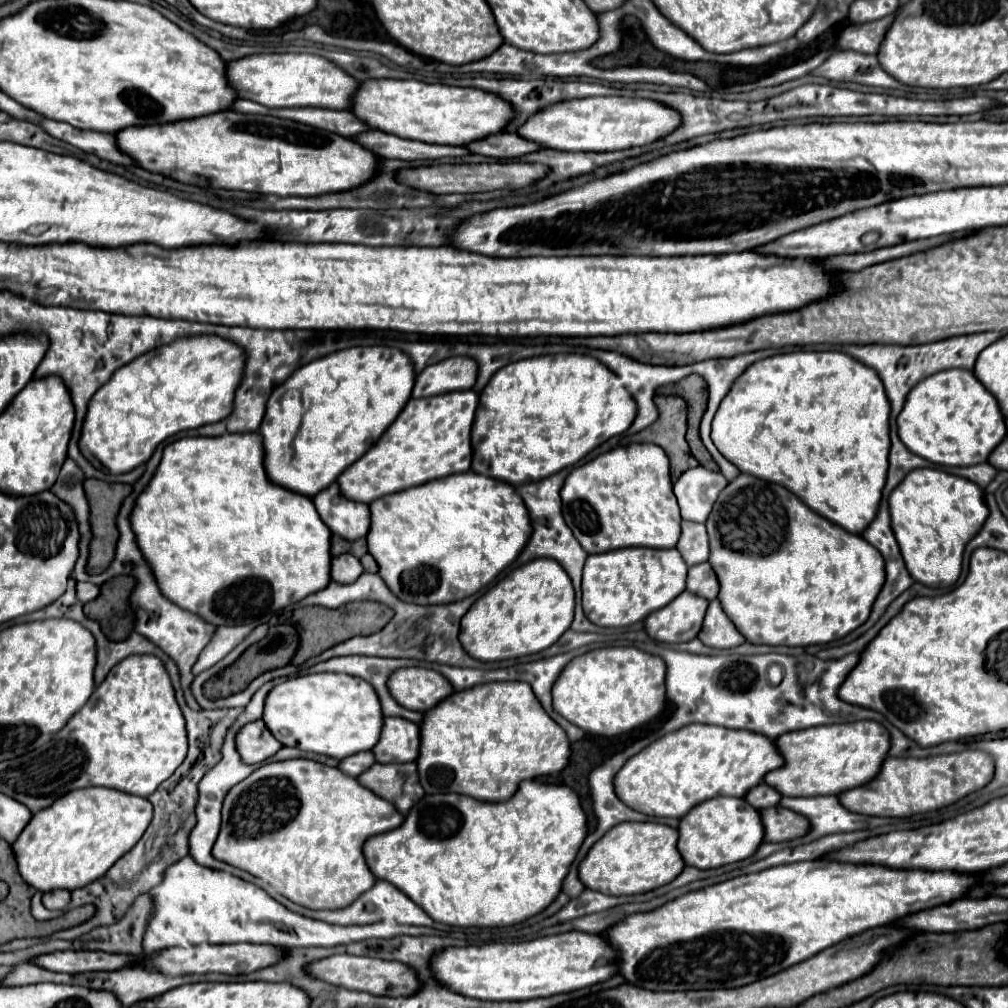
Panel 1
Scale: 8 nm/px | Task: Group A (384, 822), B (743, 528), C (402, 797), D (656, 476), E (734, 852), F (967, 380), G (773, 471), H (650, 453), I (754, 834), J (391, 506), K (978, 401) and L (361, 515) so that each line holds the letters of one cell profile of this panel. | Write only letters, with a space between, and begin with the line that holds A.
A
B
C
D H
E I
F K
G
J
L

